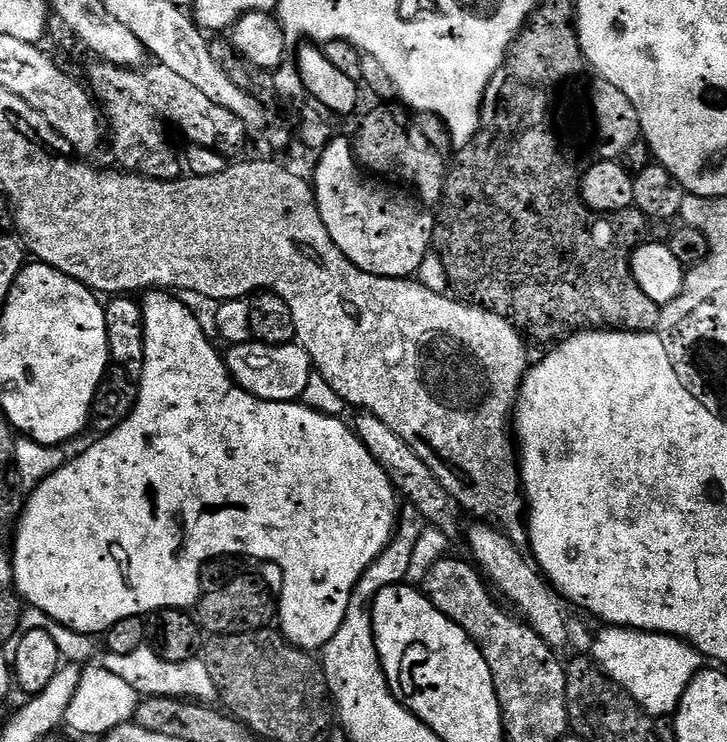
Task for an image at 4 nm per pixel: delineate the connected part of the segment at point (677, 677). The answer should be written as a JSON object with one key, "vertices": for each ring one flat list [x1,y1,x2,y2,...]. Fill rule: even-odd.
{"vertices":[[611,626,601,627,601,632,597,634,592,642,592,653,590,659,597,668,602,669,608,677,642,710,653,718,668,718,679,709,684,695,694,678,705,667,705,657,700,655,698,649,692,644,687,644,684,640,679,640,676,636,667,636,661,632,639,632,637,628,613,628]]}

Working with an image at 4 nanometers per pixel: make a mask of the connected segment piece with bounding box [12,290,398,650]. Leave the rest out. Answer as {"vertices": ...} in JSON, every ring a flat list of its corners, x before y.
{"vertices":[[148,290,143,293,144,309,144,369,138,377,136,405,132,413,113,432,101,435,81,456,73,455,50,478,35,485,24,501,24,512,15,525,16,545,12,548,12,576,16,579,15,591,25,605,42,610,51,620,90,637,96,632,107,633,114,622,131,616,147,617,159,608,188,610,200,599,200,571,209,560,221,558,251,558,269,560,282,570,284,589,280,595,278,628,297,648,322,650,338,634,346,606,354,594,354,586,366,570,387,548,396,535,398,523,398,493,386,470,366,450,355,431,340,420,307,408,304,402,274,402,263,400,236,385,228,372,225,357,216,353,208,341,200,320,183,304,179,295,168,290]]}

